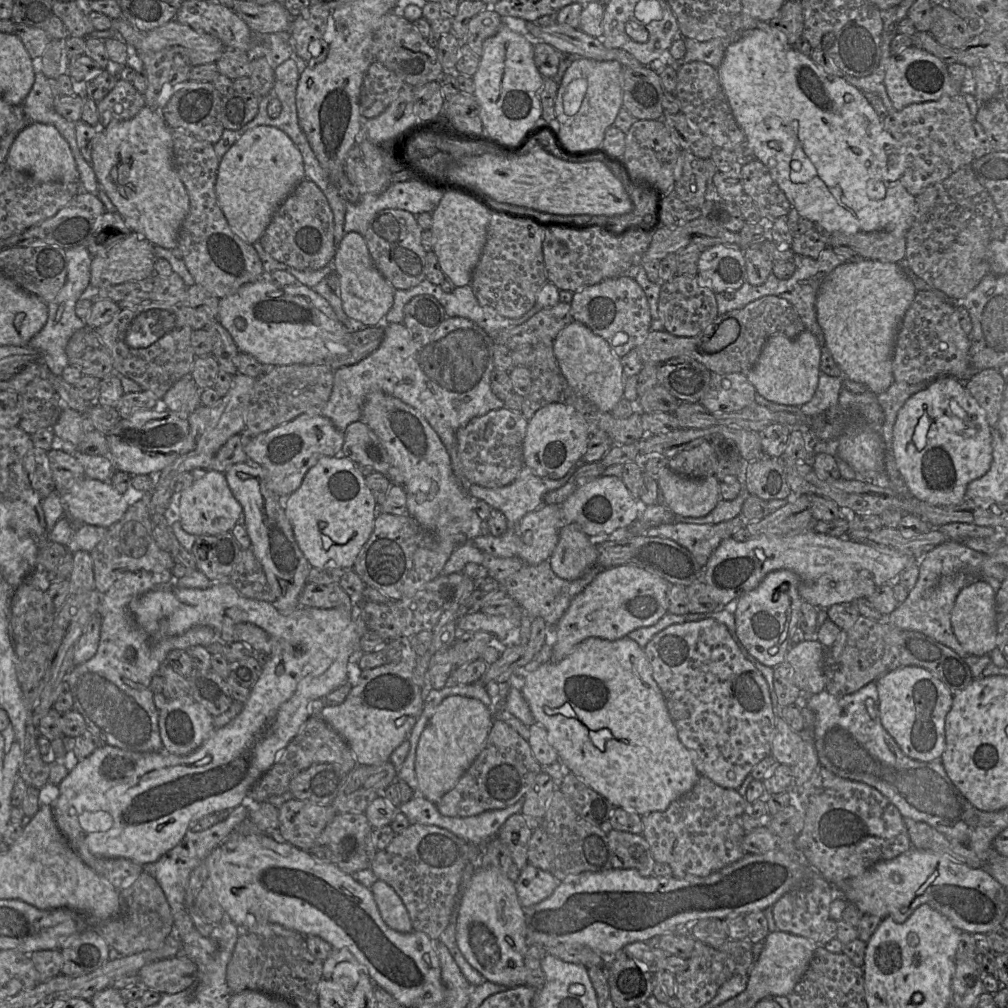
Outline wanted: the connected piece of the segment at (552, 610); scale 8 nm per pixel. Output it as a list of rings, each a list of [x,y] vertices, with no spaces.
[[[467,541],[452,552],[440,575],[463,572],[464,566],[469,562],[484,566],[488,570],[489,576],[495,579],[500,588],[504,589],[515,600],[529,619],[541,617],[548,627],[556,626],[573,598],[599,574],[597,571],[598,565],[595,565],[580,578],[575,580],[562,579],[553,572],[548,560],[536,565],[529,565],[519,557],[502,558],[493,556],[477,548],[472,541]]]

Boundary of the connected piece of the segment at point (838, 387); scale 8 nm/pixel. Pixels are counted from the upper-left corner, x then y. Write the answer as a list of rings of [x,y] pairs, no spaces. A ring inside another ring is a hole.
[[[821,373],[814,396],[809,402],[800,405],[800,412],[807,416],[822,416],[838,406],[842,388],[843,379]]]

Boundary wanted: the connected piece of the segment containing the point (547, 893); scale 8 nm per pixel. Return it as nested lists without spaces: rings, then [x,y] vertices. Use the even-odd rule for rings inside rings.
[[[531,864],[520,871],[515,881],[518,900],[524,909],[540,903],[552,895],[559,881],[549,871],[543,871]]]

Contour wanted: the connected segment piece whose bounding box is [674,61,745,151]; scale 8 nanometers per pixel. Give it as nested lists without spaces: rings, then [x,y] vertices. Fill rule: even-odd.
[[[698,61],[679,66],[674,94],[679,101],[681,113],[695,122],[715,147],[733,151],[745,140],[722,89],[717,68]]]

